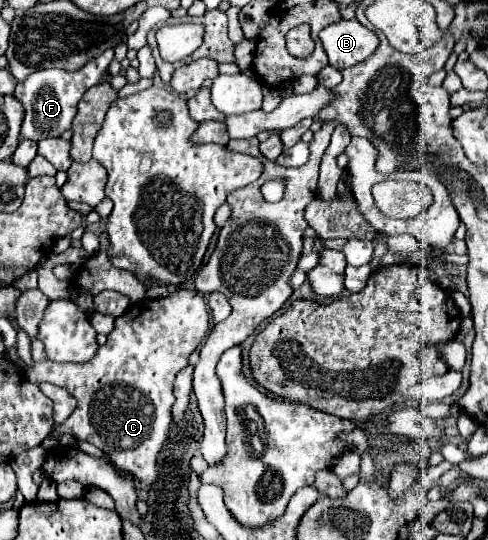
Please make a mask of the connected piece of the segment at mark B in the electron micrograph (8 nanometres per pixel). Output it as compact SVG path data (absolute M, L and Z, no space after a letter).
M342 19L328 25L320 31L320 41L330 59L330 65L338 71L366 61L378 47L378 37L374 31L364 27L358 19Z

